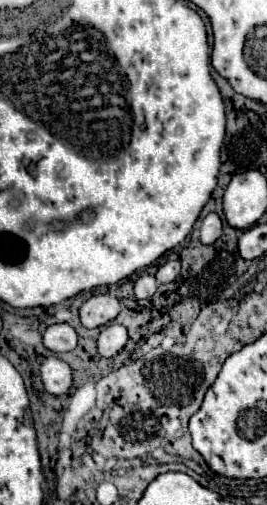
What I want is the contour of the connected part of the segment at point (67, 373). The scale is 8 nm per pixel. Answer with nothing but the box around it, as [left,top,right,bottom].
[40,357,72,395]

